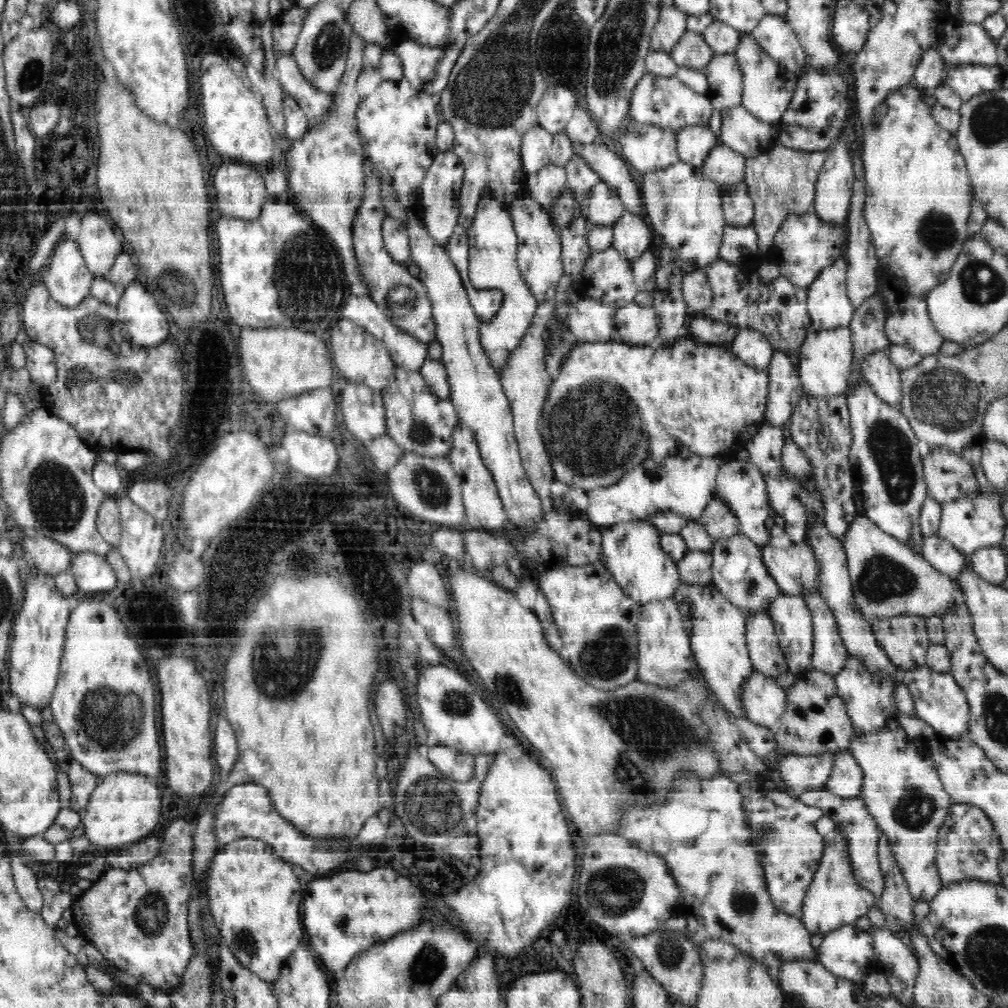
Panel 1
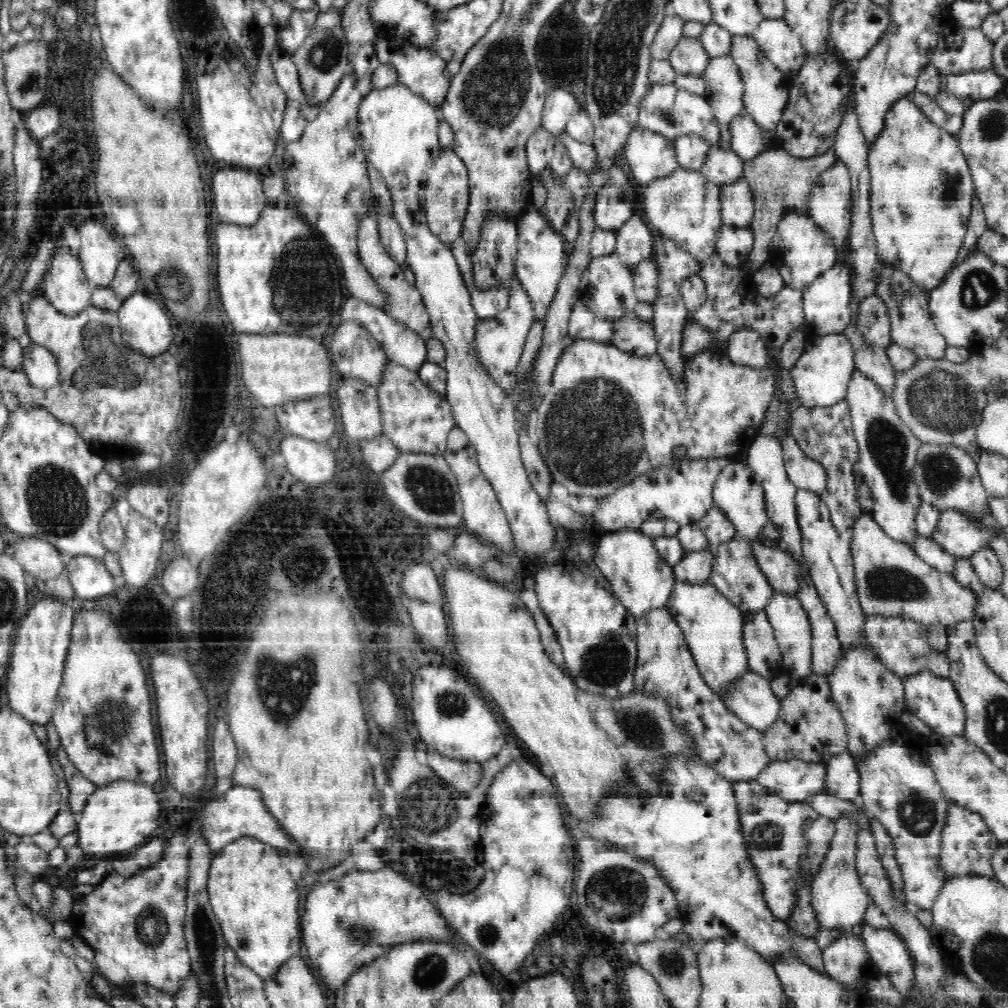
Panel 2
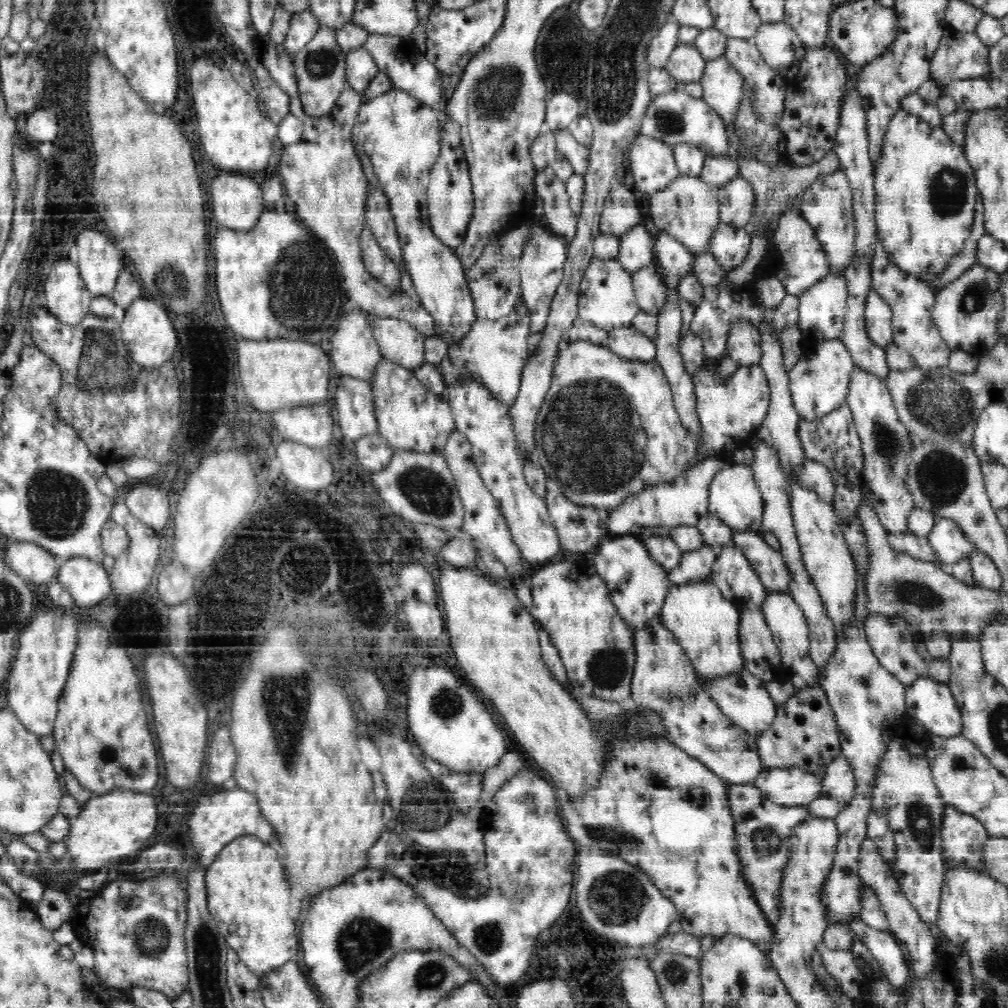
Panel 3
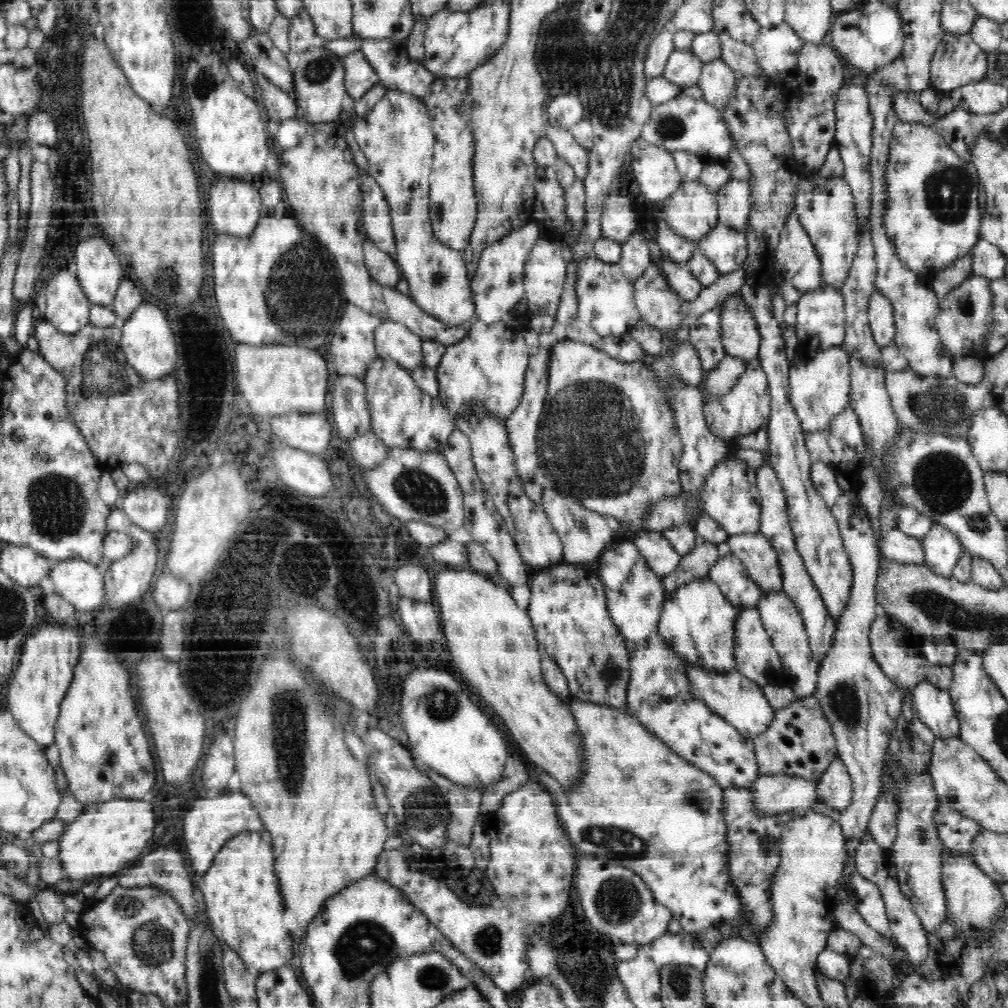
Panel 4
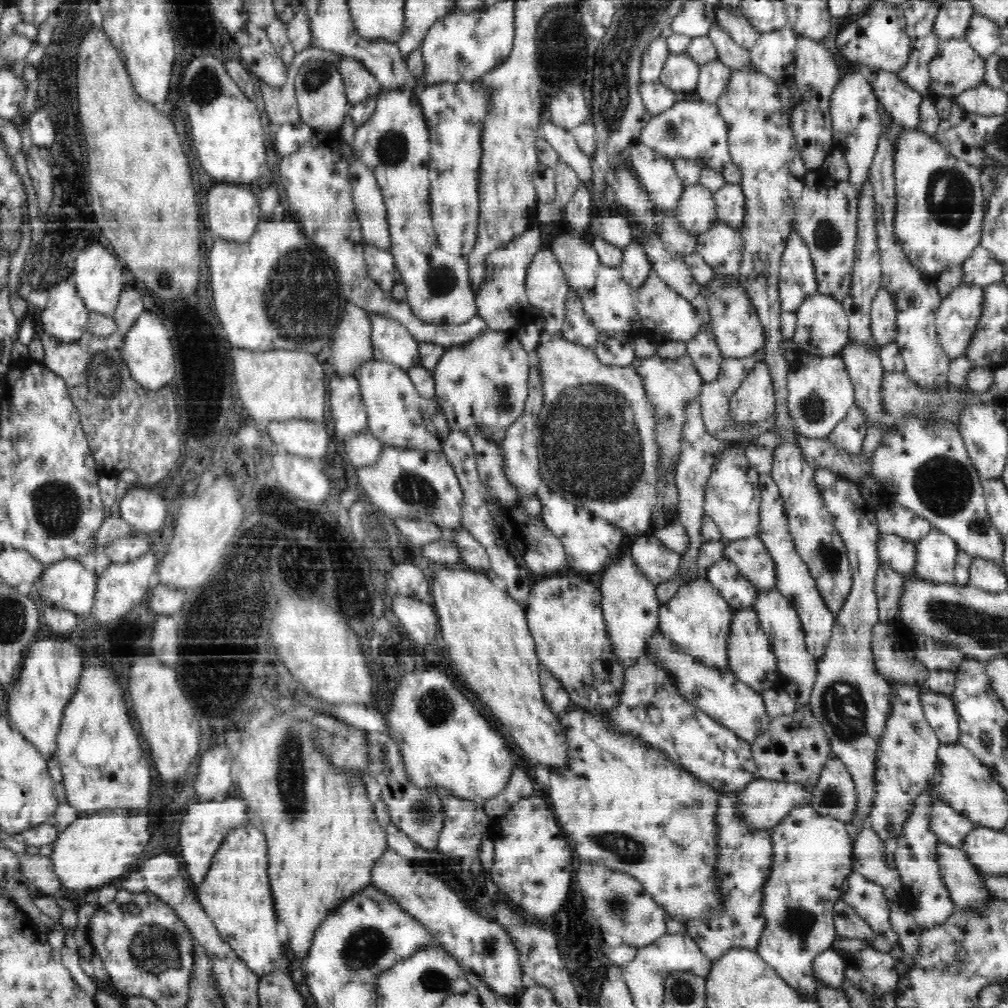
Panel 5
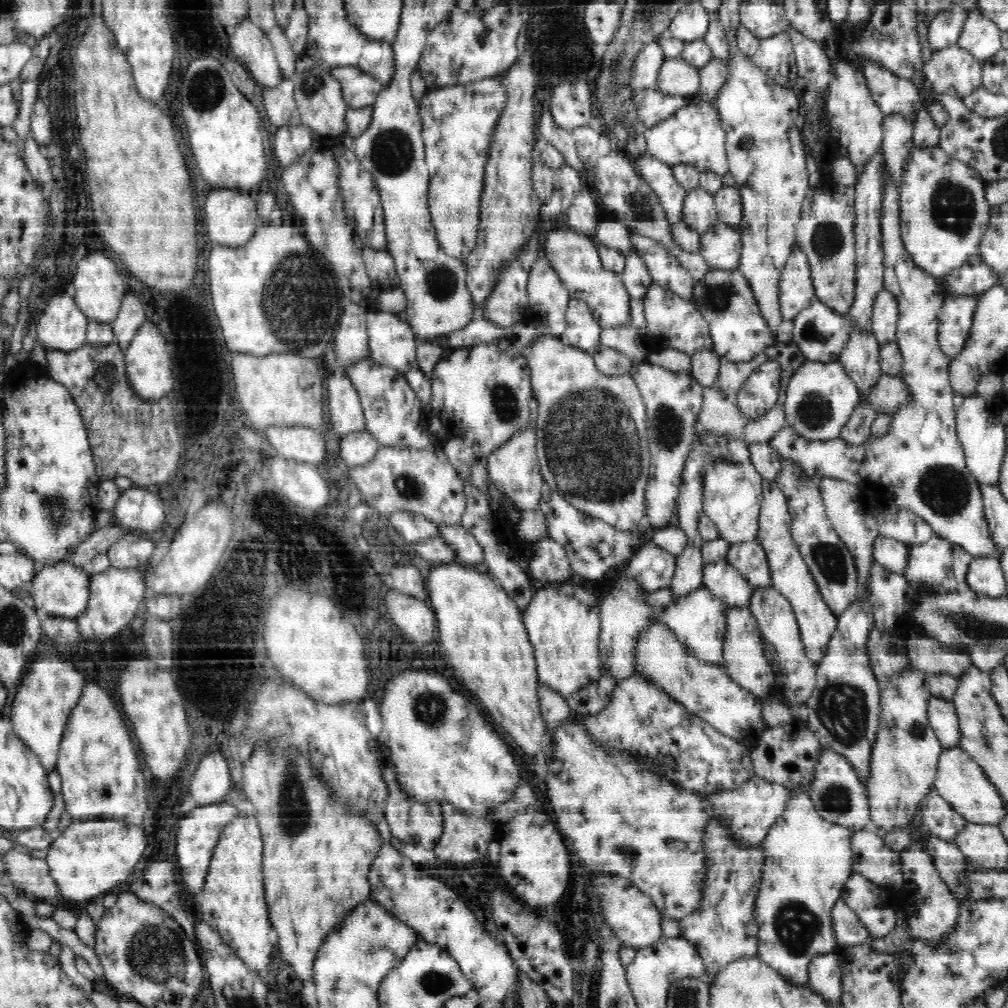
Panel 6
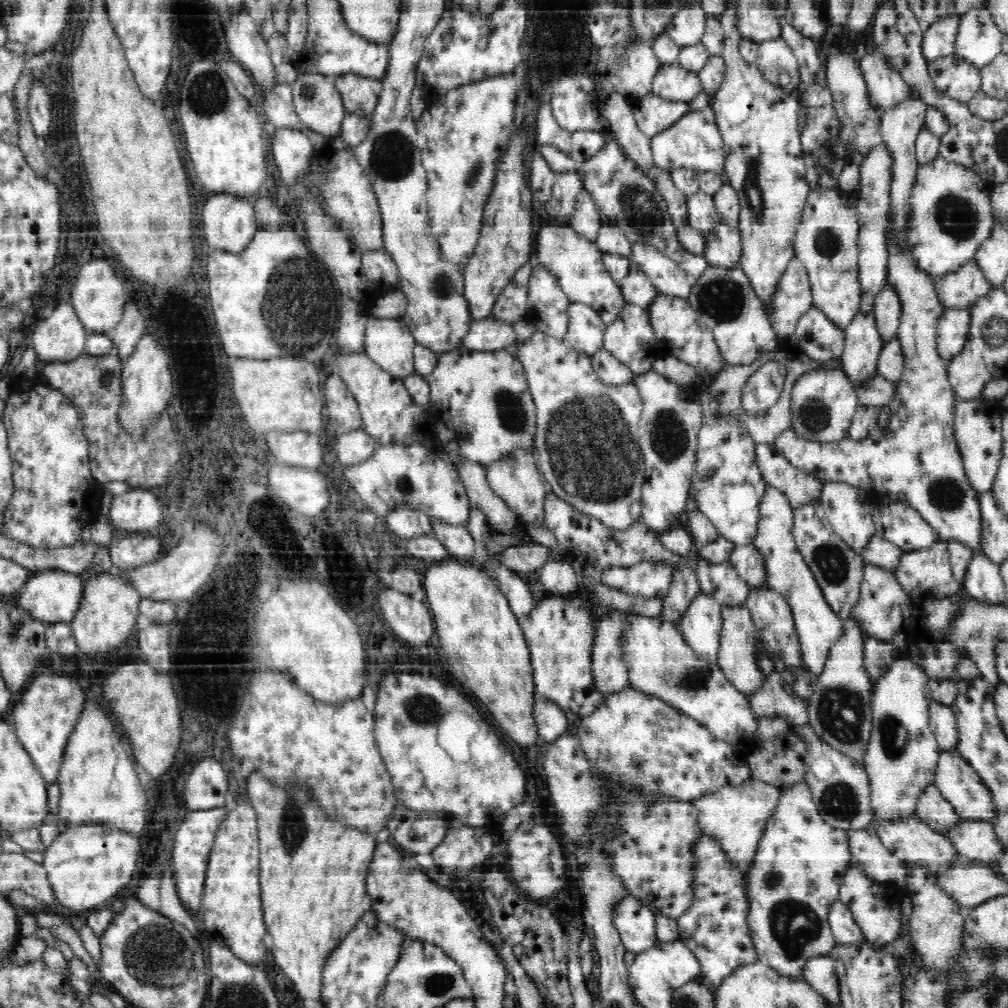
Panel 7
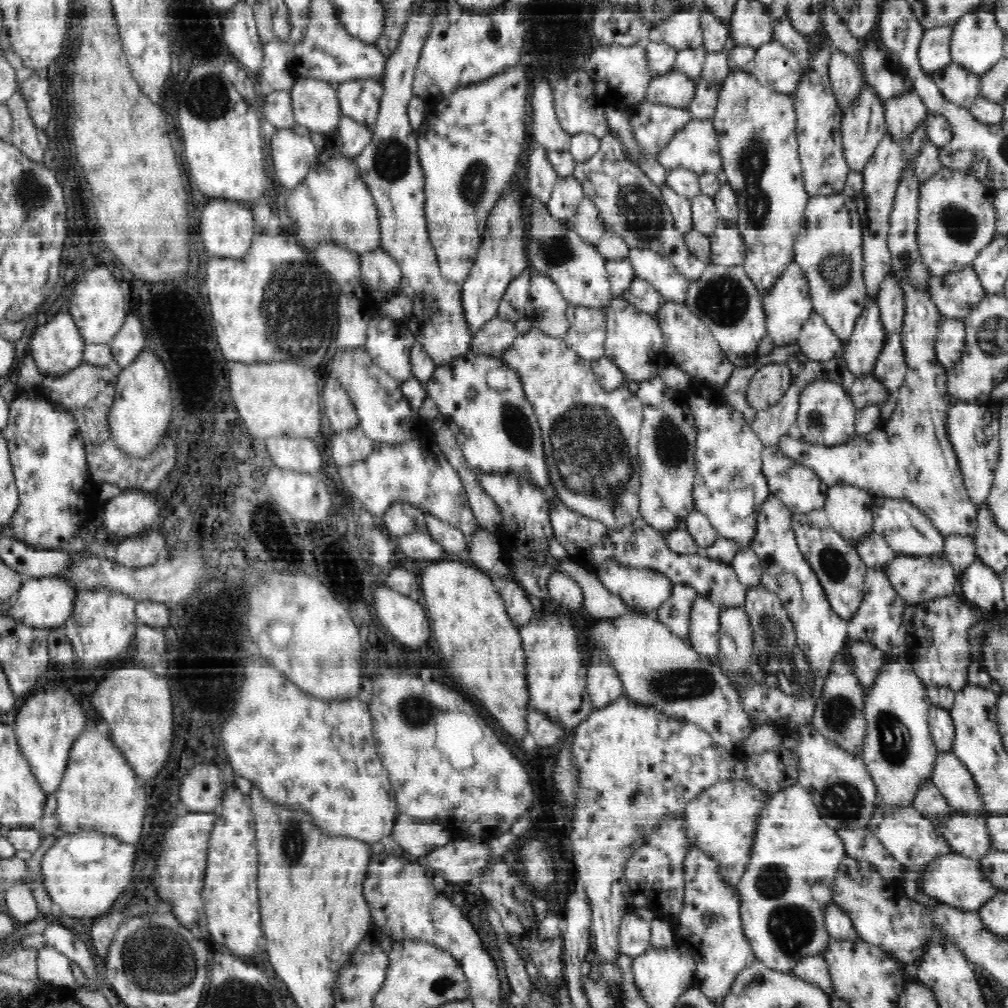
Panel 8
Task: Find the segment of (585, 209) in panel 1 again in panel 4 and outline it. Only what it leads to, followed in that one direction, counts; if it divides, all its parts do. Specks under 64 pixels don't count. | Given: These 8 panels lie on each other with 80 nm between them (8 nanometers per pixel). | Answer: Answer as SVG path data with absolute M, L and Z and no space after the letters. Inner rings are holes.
M620 191L616 194L610 193L603 204L602 214L600 214L601 234L604 238L618 241L622 244L630 235L635 234L639 229L638 215L632 210L628 197L620 196Z

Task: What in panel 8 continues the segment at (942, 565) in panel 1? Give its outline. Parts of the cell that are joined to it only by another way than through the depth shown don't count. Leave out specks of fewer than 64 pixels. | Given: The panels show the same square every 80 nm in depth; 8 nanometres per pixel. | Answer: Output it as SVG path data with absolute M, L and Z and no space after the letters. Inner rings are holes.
M870 532L864 538L853 542L861 561L869 569L884 569L897 554L889 548L888 543L879 534Z

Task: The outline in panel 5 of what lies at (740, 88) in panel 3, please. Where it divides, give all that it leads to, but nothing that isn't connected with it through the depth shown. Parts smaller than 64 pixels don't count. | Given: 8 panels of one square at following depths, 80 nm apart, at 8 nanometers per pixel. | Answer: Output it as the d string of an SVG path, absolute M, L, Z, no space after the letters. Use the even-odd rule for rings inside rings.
M720 60L700 65L697 94L701 100L716 103L726 90L731 72L732 70Z

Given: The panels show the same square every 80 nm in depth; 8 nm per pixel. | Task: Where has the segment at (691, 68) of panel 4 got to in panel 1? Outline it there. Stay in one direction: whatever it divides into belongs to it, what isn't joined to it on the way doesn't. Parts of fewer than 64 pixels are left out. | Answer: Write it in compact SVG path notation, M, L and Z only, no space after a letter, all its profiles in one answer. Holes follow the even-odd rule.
M686 31L671 50L672 59L678 67L704 70L715 55L704 40L703 33Z

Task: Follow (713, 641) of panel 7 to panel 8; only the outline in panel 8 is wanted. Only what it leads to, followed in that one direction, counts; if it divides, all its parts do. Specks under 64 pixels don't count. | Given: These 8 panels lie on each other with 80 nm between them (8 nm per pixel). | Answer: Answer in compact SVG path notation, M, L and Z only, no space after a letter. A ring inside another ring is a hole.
M700 596L692 603L687 642L698 654L711 661L716 660L719 651L719 618L722 609L720 604Z

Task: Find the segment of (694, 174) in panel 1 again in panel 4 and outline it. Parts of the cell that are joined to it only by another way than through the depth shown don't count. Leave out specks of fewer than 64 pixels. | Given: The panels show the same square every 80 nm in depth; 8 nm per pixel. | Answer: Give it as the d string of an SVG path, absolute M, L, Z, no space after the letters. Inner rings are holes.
M699 180L682 182L674 196L655 210L655 220L666 223L674 233L697 244L719 223L716 195Z

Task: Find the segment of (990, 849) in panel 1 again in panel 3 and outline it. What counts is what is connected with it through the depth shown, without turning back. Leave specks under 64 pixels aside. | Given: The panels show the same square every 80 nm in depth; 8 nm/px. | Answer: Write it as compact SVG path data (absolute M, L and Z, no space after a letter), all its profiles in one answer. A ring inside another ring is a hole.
M946 806L942 816L941 837L946 863L966 863L976 870L984 869L981 847L990 835L984 825L972 815Z

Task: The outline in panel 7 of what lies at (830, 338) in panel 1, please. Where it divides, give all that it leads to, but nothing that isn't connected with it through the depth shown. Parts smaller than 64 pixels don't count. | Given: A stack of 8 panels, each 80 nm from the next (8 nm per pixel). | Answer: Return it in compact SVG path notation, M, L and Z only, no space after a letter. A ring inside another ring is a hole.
M812 369L795 380L791 388L791 429L812 442L840 442L848 438L850 423L858 408L856 385L843 369Z

